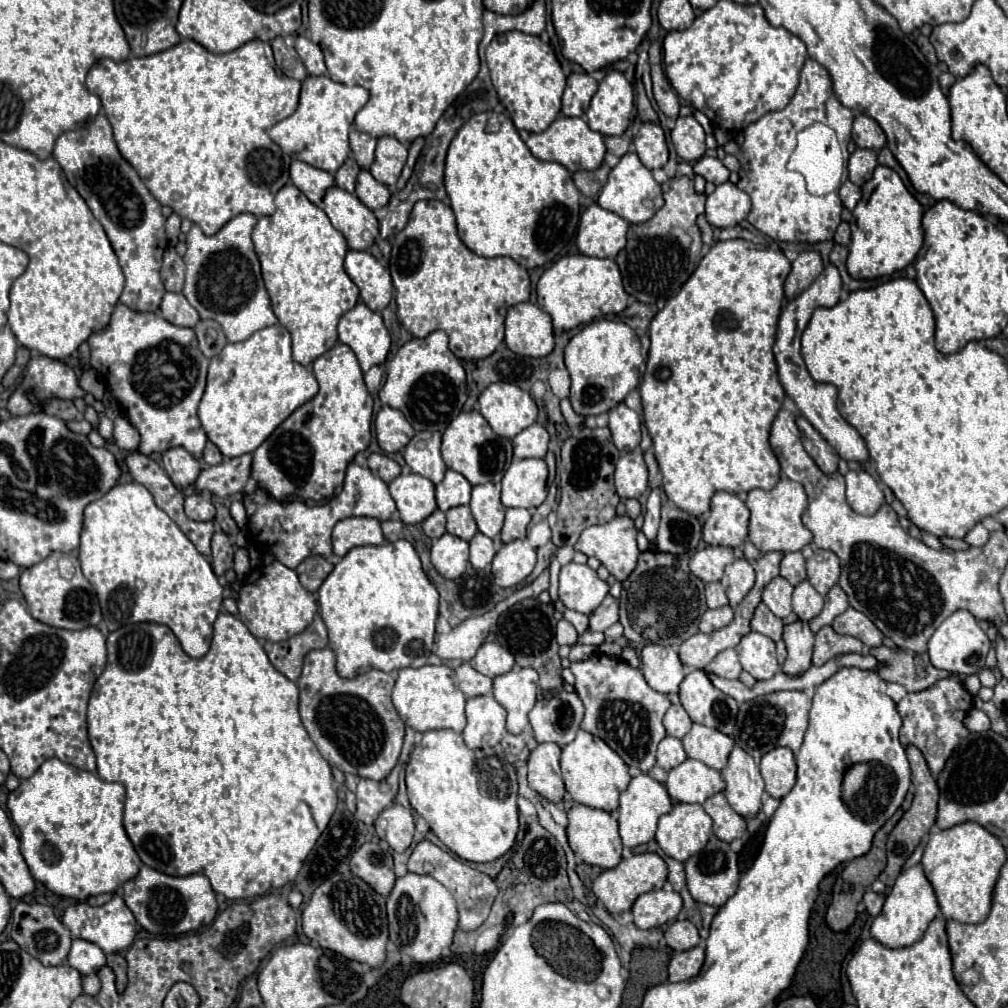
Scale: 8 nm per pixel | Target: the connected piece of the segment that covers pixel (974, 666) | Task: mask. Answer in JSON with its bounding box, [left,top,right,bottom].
[929,611,985,675]

